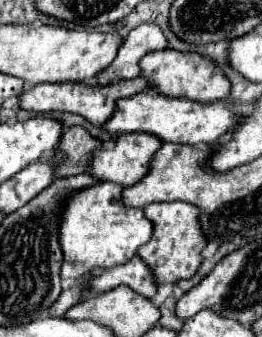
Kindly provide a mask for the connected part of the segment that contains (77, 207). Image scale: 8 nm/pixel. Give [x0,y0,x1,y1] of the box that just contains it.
[60,182,154,286]

